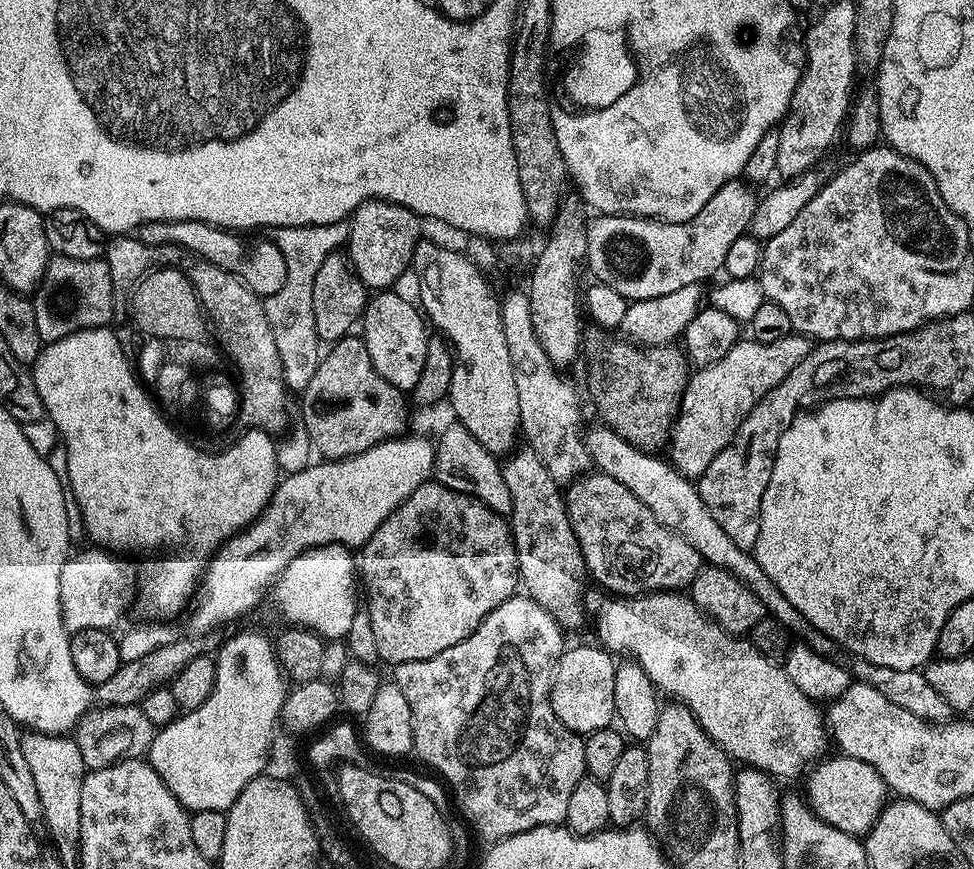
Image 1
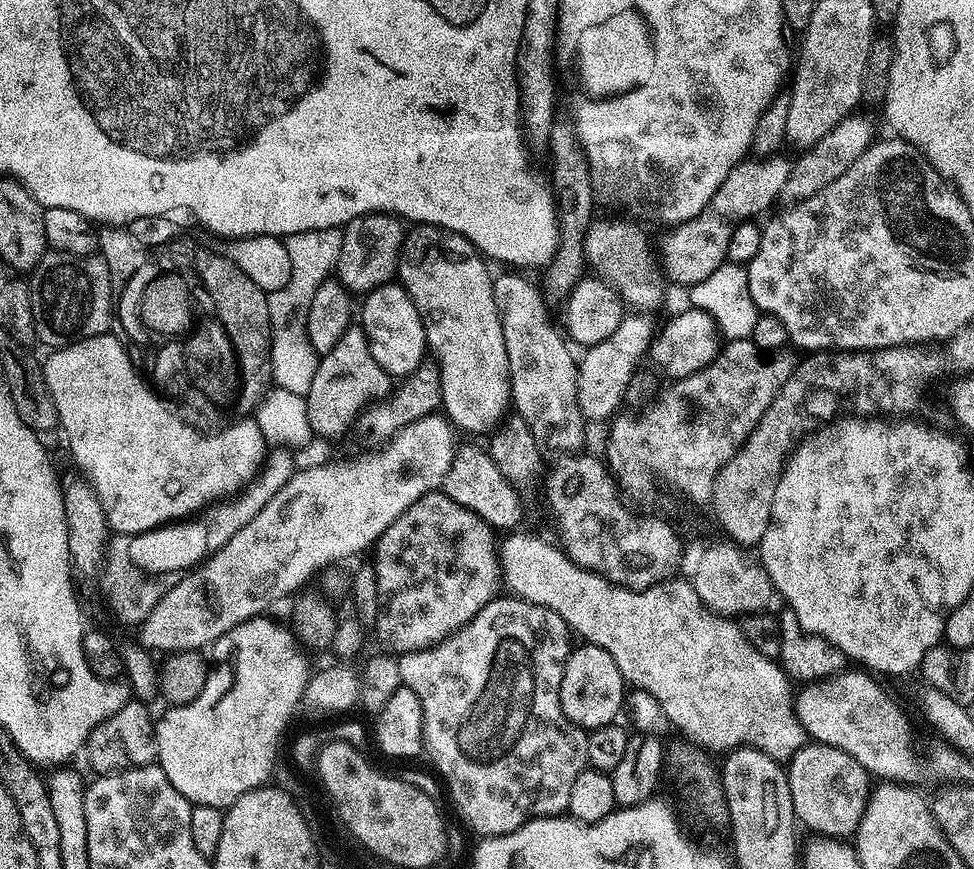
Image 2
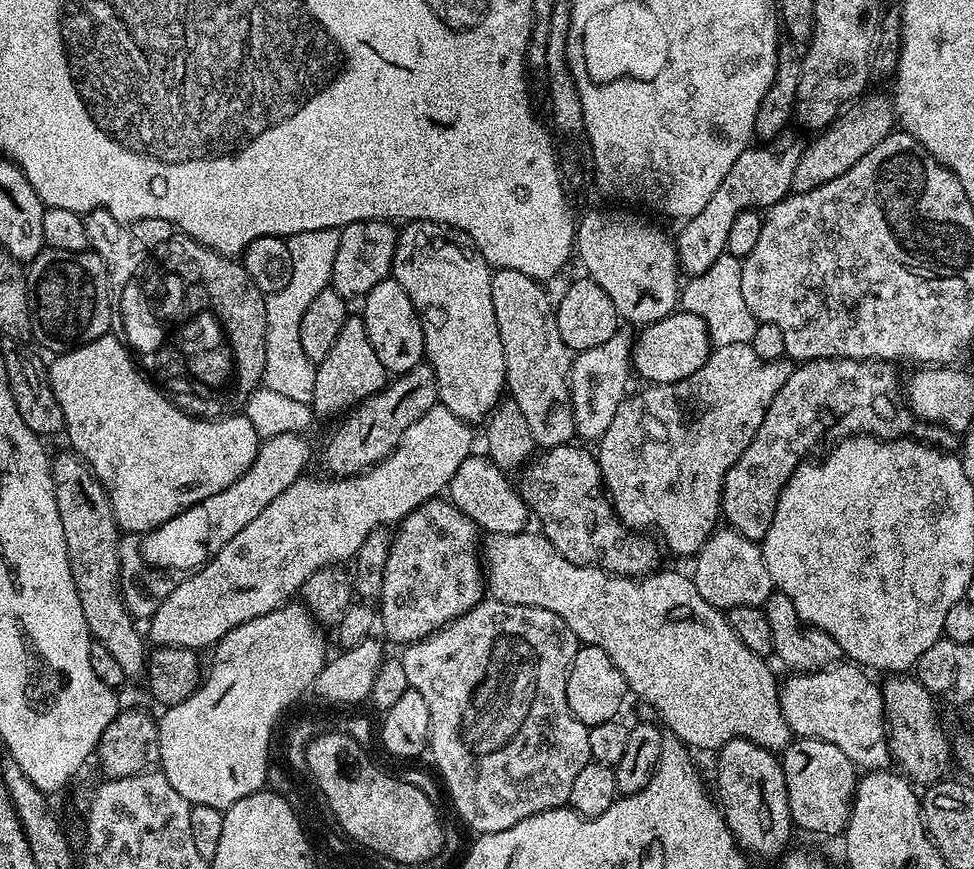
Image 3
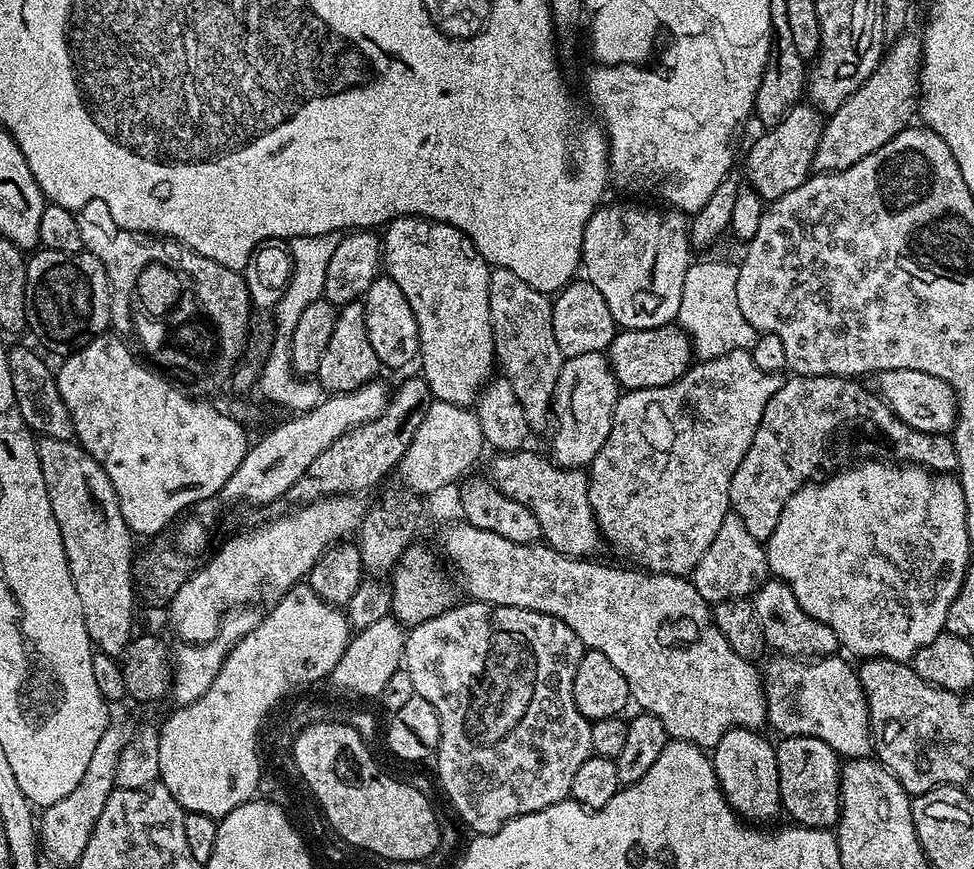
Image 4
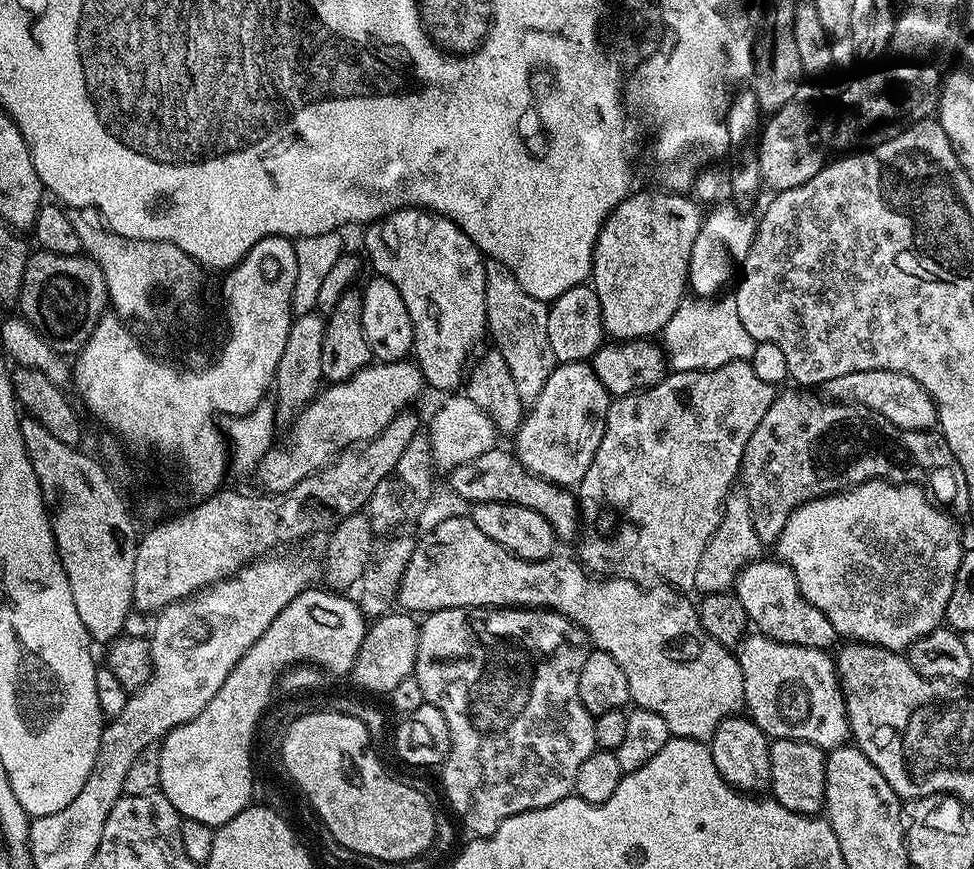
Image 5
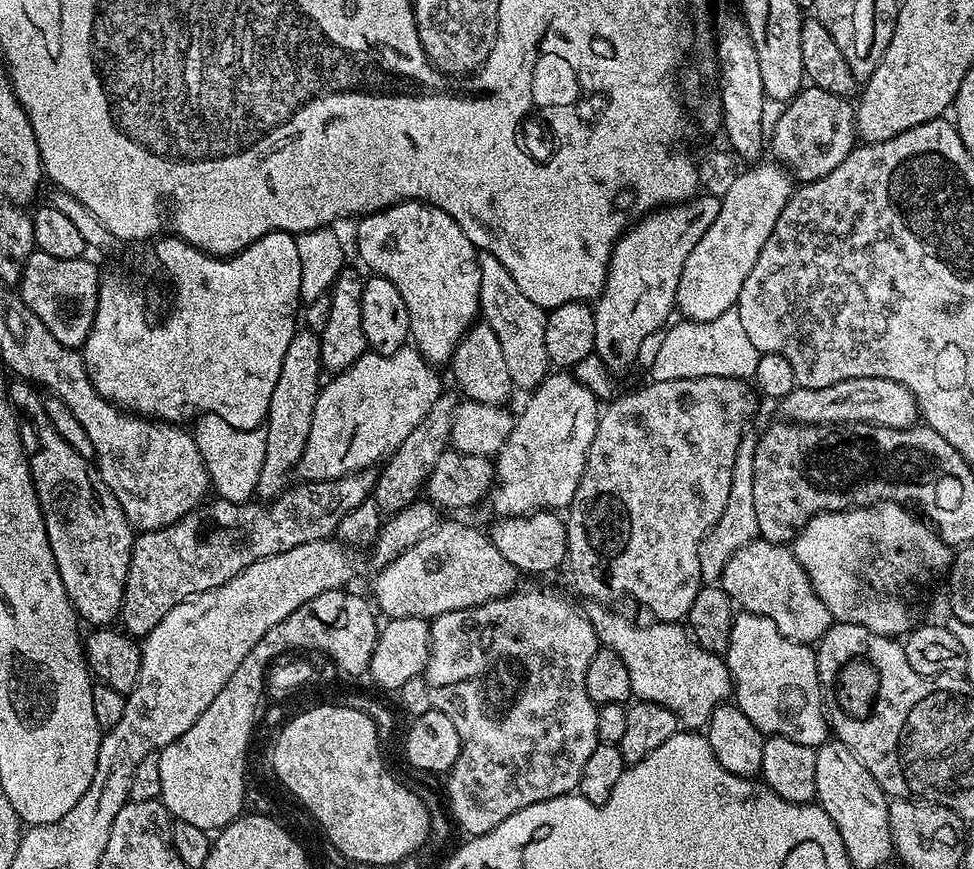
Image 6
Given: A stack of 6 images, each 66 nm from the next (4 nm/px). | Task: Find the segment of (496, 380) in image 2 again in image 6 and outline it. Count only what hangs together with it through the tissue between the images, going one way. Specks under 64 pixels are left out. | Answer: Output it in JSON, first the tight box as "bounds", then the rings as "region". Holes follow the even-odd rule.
{"bounds":[355,200,480,365],"region":[[[404,200],[401,204],[393,204],[391,208],[384,208],[380,212],[371,212],[368,216],[359,217],[359,219],[355,221],[355,224],[356,252],[360,255],[361,262],[369,268],[367,271],[371,273],[371,275],[381,276],[390,282],[394,282],[398,294],[402,294],[402,302],[406,302],[406,314],[410,318],[408,335],[416,351],[419,352],[423,360],[428,361],[429,365],[447,365],[452,359],[458,342],[478,320],[478,313],[480,311],[480,267],[476,261],[478,249],[472,245],[470,238],[466,238],[466,234],[462,234],[458,222],[454,222],[454,218],[450,218],[450,214],[446,214],[441,208],[436,208],[433,204],[425,204],[418,200]]]}

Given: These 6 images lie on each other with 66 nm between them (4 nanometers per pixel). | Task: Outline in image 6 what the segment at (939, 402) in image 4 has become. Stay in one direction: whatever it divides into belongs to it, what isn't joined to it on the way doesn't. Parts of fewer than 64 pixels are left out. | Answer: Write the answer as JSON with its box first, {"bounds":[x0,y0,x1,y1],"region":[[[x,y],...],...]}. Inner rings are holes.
{"bounds":[778,378,920,430],"region":[[[850,378],[842,382],[834,382],[825,388],[801,388],[792,389],[789,396],[779,401],[778,408],[785,421],[788,422],[811,422],[821,426],[855,426],[858,424],[870,424],[879,426],[884,430],[890,428],[910,428],[917,423],[920,416],[920,408],[916,405],[914,394],[906,390],[898,382],[890,382],[890,378]]]}

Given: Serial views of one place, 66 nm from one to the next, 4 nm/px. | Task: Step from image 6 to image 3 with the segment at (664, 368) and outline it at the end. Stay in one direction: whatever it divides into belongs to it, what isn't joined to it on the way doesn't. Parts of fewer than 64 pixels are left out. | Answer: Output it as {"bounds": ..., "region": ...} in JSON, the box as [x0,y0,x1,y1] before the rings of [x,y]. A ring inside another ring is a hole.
{"bounds":[681,254,759,347],"region":[[[729,254],[720,256],[709,270],[691,277],[681,291],[681,307],[706,322],[708,336],[715,347],[751,343],[759,324],[742,295],[741,266],[741,259]]]}

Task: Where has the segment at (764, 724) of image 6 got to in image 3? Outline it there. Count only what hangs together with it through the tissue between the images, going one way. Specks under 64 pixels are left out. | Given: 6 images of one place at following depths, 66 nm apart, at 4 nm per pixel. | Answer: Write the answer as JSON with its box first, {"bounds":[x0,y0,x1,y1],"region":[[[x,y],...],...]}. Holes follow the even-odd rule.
{"bounds":[780,662,890,770],"region":[[[841,662],[823,672],[789,675],[788,681],[780,684],[780,705],[786,722],[800,738],[830,742],[846,754],[853,764],[868,770],[884,770],[890,764],[890,740],[886,735],[886,713],[884,694],[879,683],[875,684],[863,667],[852,662]]]}

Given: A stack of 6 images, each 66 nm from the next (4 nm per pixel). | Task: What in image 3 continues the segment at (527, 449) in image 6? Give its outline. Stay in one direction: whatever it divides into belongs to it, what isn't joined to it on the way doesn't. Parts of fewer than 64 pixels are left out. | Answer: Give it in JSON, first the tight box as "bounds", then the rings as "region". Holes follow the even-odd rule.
{"bounds":[568,330,633,441],"region":[[[621,330],[614,338],[602,342],[602,346],[594,346],[594,350],[575,353],[572,370],[568,374],[568,389],[572,392],[572,413],[576,423],[576,436],[599,441],[604,431],[610,426],[618,406],[626,398],[628,388],[628,372],[633,371],[632,349],[633,337]]]}

